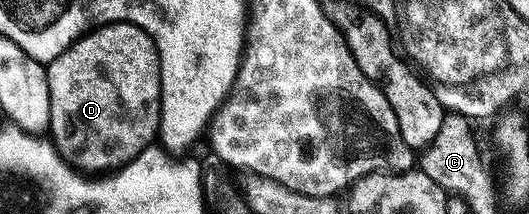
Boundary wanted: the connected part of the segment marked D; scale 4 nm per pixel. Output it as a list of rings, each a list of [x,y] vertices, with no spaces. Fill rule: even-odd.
[[[106,23],[77,39],[45,68],[51,101],[48,134],[62,159],[82,173],[113,173],[126,167],[147,147],[154,146],[161,129],[161,66],[151,37],[133,23]]]

